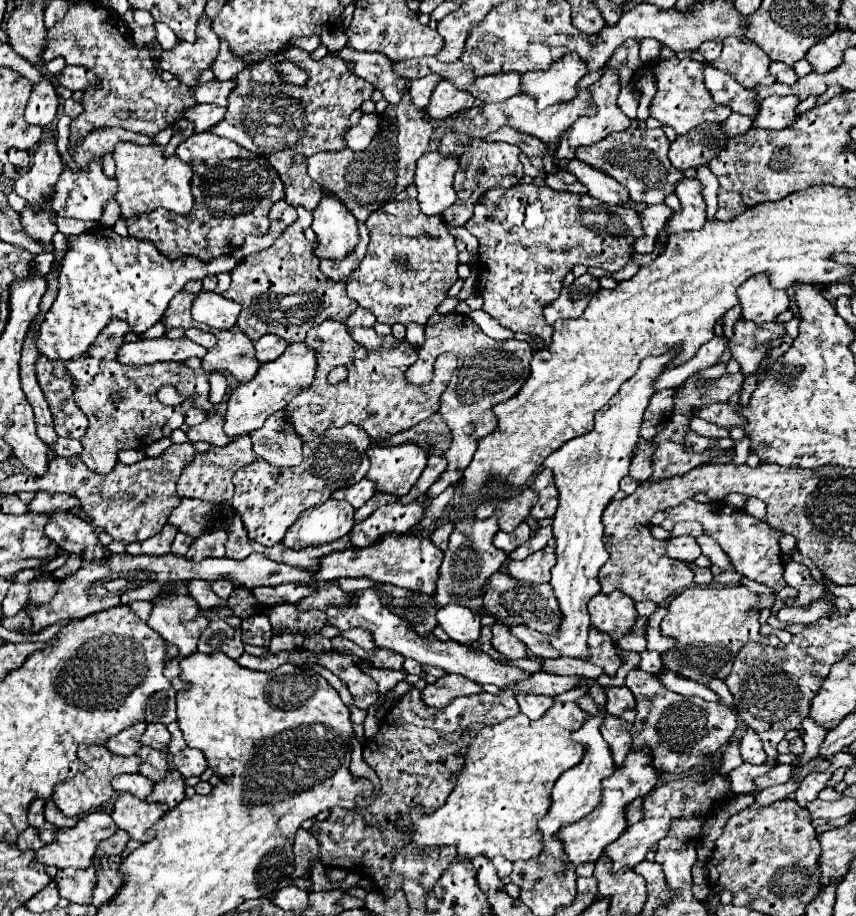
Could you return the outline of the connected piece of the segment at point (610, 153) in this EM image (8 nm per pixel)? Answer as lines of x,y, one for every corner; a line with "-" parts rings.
628,128
624,132
610,134
602,142
596,142
590,146
578,146
576,158
586,162
588,166
616,178
622,186
628,188
630,198
634,202
662,204
664,198
674,192
676,182
682,180
682,172
676,170
668,160
668,148
670,148
670,140
666,138
662,128
656,128
656,130

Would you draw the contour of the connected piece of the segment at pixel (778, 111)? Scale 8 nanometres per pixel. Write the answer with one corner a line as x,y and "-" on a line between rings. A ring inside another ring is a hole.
768,96
760,104
760,114
754,118
756,128
766,128
766,130
782,130
794,124
796,120
796,106
800,98
796,96

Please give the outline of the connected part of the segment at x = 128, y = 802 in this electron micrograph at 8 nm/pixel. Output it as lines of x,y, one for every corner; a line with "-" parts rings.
120,792
112,812
114,822
120,830
128,832
132,840
146,842
146,830
164,816
166,804
154,804
132,796
130,792

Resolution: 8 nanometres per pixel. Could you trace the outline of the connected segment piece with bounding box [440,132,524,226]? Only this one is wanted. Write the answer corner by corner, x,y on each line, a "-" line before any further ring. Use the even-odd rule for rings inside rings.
450,132
440,140
440,150
444,156
456,156
458,158
458,170
454,174
454,190
456,190
456,202
444,210
442,218
450,226
464,226
468,218
472,218
474,204
482,198
482,194
490,188
512,188
520,184
520,178
524,176
522,172
522,162
518,160
520,148
514,144
506,142
484,142
480,138
468,138
466,134
456,134

